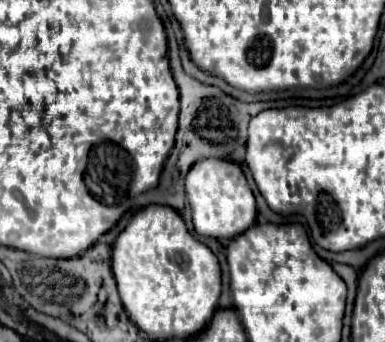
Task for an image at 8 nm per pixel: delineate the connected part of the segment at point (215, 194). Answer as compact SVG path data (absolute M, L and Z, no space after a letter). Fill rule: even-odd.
M200 159L186 175L186 197L192 207L194 229L200 235L232 239L244 233L256 219L256 201L238 163L226 159Z

